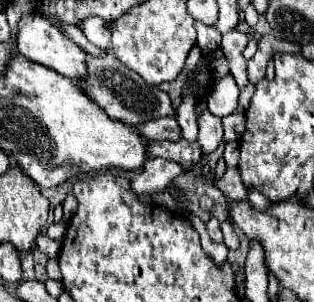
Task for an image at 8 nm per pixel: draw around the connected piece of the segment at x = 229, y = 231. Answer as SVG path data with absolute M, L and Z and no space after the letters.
M223 222L223 224L221 224L221 230L223 230L223 236L225 236L225 246L227 246L229 250L237 250L237 248L239 248L239 236L235 234L233 226L231 226L229 222Z

